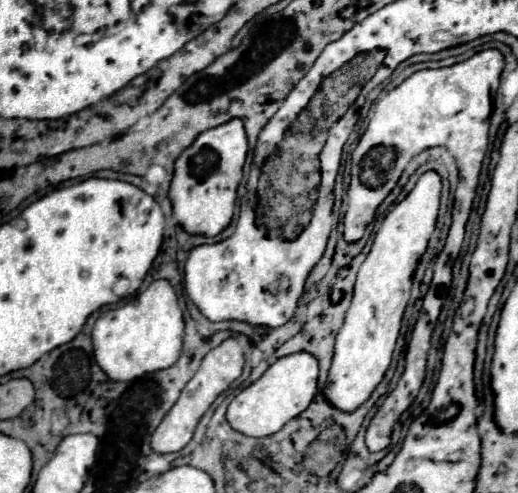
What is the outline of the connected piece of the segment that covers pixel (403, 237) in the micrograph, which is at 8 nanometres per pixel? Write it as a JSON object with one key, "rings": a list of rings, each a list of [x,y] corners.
{"rings":[[[424,172],[418,178],[414,190],[384,218],[380,230],[376,232],[374,244],[358,270],[354,298],[350,310],[346,312],[344,326],[336,336],[334,358],[328,374],[328,384],[324,388],[326,400],[344,412],[352,412],[360,404],[364,404],[370,398],[372,390],[382,382],[390,366],[402,324],[402,314],[410,300],[412,278],[436,226],[440,192],[442,180],[438,172]]]}

